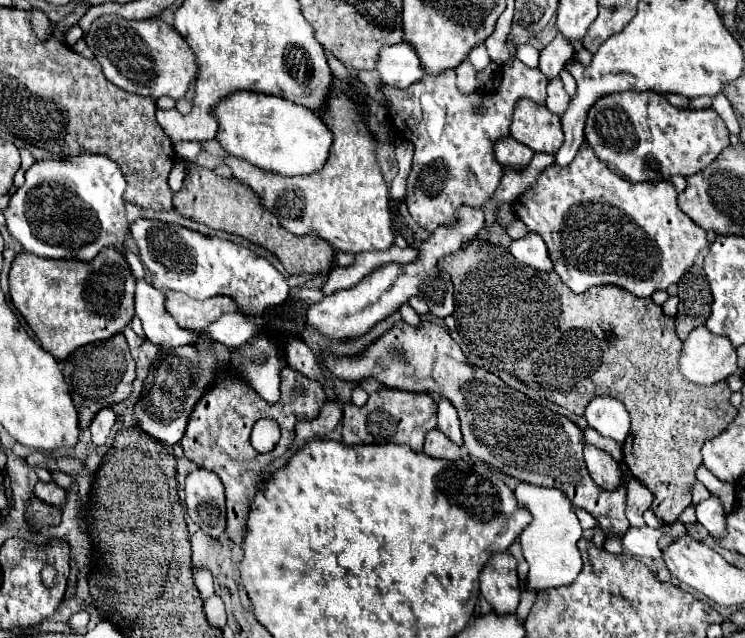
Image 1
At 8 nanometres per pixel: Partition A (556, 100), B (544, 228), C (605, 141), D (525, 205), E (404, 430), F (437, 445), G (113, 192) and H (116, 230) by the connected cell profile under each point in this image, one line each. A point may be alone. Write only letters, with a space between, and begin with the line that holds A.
A
B D
C
E
F
G H

